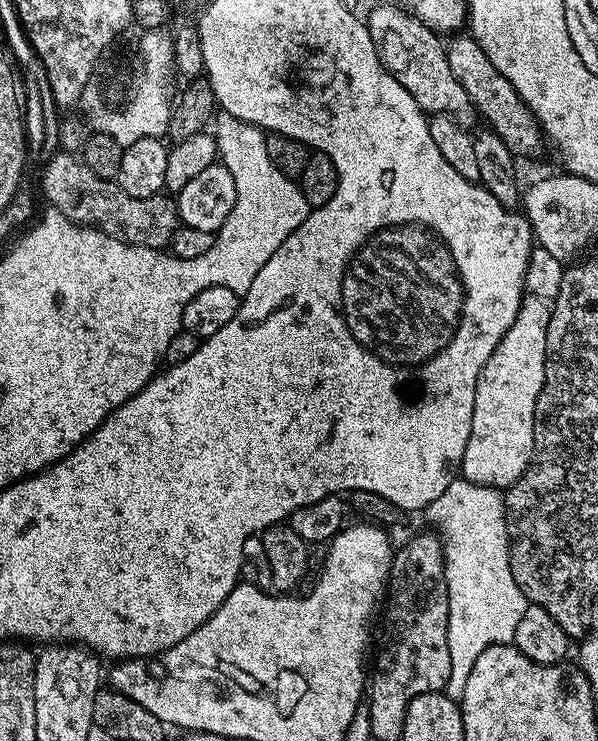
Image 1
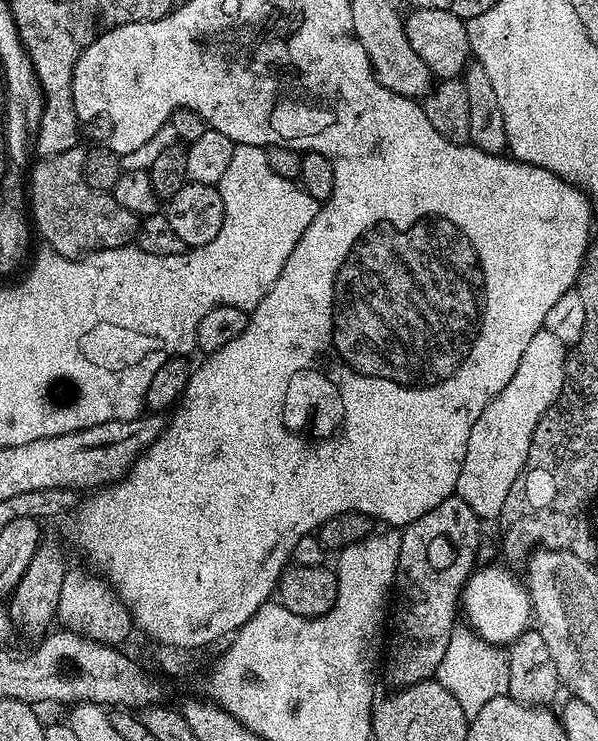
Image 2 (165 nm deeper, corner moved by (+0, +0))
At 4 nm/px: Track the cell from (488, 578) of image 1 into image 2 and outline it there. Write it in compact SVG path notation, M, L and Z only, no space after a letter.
M457 627L450 638L450 646L446 646L446 658L442 658L442 666L438 666L434 678L442 687L450 690L454 698L458 698L458 706L462 706L468 717L474 717L478 714L478 710L482 710L482 706L486 706L486 702L508 695L510 686L508 653L503 647L487 644L471 628Z

